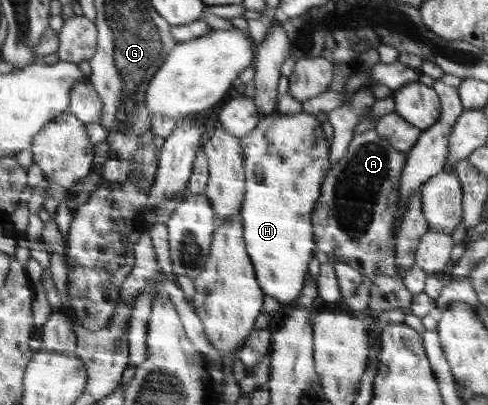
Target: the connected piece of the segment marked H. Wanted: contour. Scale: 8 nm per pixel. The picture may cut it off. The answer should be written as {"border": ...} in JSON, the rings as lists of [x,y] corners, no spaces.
{"border":[[[303,110],[301,113],[295,113],[295,115],[285,115],[276,111],[273,115],[259,121],[257,128],[253,129],[253,131],[241,140],[243,153],[245,154],[246,193],[240,215],[245,222],[246,249],[250,252],[250,258],[257,273],[258,283],[262,287],[263,291],[265,291],[269,297],[273,297],[275,301],[279,301],[279,303],[287,305],[287,303],[297,300],[298,297],[302,295],[303,288],[306,287],[307,277],[309,276],[310,261],[313,259],[317,248],[313,215],[315,207],[318,205],[318,200],[322,195],[322,185],[325,183],[326,176],[329,175],[327,171],[330,171],[329,167],[331,167],[329,157],[327,157],[327,143],[325,143],[325,135],[323,135],[323,129],[321,129],[321,125],[319,125],[319,121],[317,121],[317,115],[308,114]]]}

